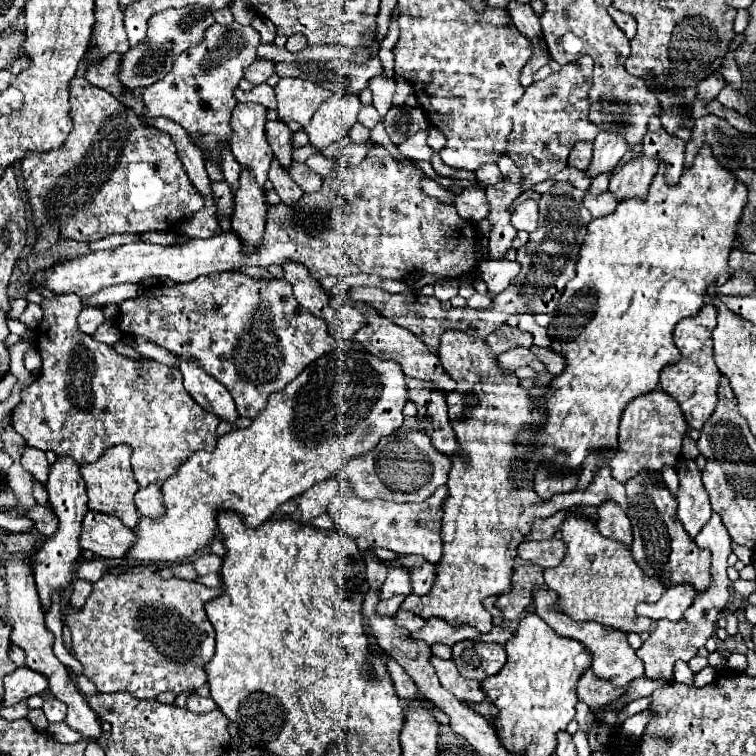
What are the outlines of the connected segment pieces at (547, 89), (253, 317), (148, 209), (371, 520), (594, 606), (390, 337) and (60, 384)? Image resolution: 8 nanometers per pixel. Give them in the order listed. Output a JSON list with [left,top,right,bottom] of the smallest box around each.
[[508,56,598,188],[116,272,334,418],[22,76,204,254],[328,486,448,564],[544,518,666,632],[354,304,456,394],[12,294,220,488]]

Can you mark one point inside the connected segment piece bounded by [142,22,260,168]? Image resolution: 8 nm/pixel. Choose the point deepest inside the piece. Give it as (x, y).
(198, 93)

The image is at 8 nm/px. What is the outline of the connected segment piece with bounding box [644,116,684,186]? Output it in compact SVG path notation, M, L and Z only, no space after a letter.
M654 116L652 122L648 124L648 132L644 136L644 154L664 164L666 182L670 186L676 186L676 182L680 180L680 174L684 172L684 142L670 136L662 128L658 116Z

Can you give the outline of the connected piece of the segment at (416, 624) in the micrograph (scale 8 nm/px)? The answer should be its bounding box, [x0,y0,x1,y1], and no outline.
[394,610,426,632]

